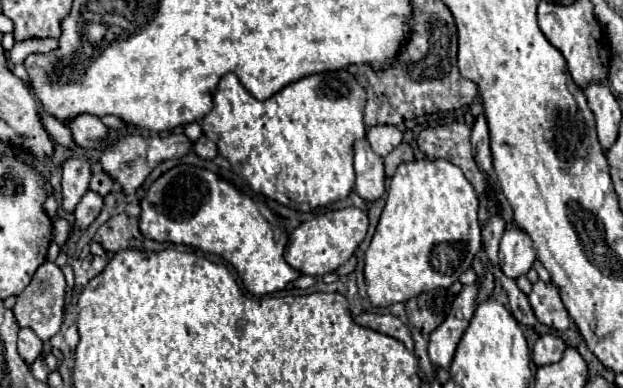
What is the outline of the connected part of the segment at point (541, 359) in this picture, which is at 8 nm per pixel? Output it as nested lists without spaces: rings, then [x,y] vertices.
[[[544,334],[536,340],[534,344],[534,362],[536,366],[546,366],[546,364],[552,364],[552,362],[558,362],[562,358],[566,350],[566,344],[562,338],[554,336],[554,334]]]

